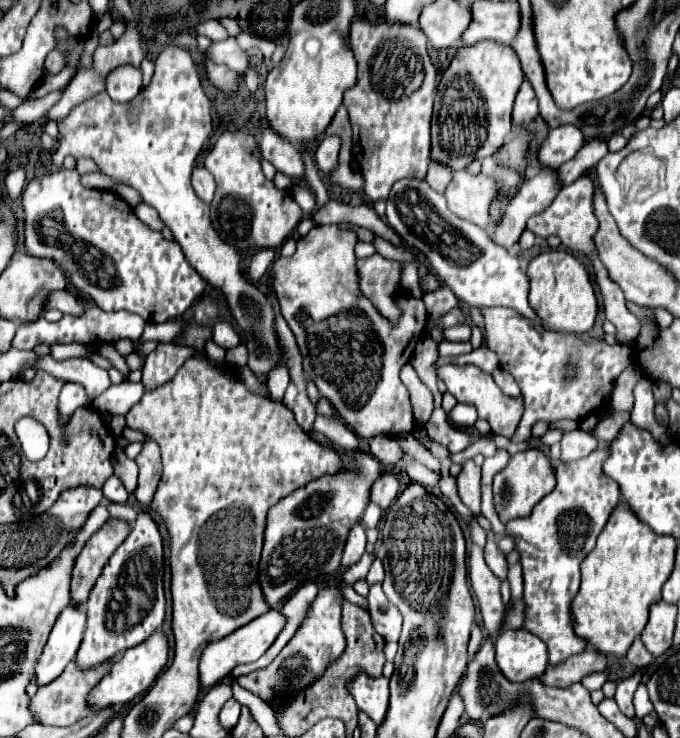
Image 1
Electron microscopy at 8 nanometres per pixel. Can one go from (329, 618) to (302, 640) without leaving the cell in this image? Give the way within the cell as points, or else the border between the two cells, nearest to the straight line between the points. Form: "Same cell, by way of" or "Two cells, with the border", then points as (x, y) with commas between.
Same cell, by way of (321, 635)

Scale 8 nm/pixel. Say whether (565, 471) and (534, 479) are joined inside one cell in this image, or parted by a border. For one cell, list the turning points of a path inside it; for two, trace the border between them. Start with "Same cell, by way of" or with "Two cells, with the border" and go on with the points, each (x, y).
Two cells, with the border (505, 525), (510, 520), (530, 516), (534, 506), (544, 496), (552, 492), (557, 484), (554, 466)

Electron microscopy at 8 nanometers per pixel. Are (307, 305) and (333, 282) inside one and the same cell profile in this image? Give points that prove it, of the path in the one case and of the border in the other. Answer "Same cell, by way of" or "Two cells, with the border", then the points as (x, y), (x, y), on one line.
Same cell, by way of (318, 294)

